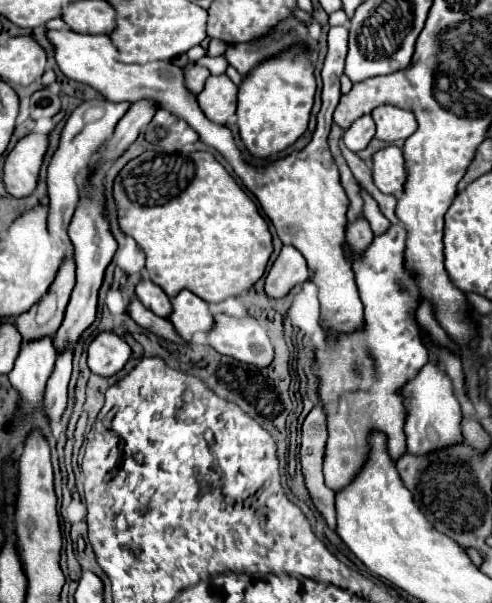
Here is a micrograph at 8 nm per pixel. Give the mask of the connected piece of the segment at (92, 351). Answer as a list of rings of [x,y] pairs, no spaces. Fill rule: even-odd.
[[[101,332],[89,344],[89,368],[97,376],[117,374],[131,356],[129,344],[113,332]]]

